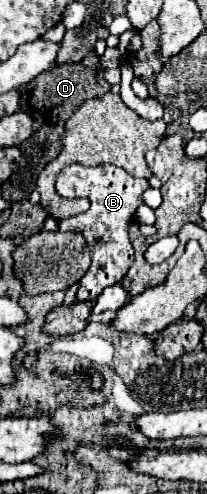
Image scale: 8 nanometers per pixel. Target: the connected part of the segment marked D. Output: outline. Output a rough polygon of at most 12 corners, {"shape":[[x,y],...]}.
{"shape":[[96,52],[20,88],[36,124],[66,122],[110,90]]}

